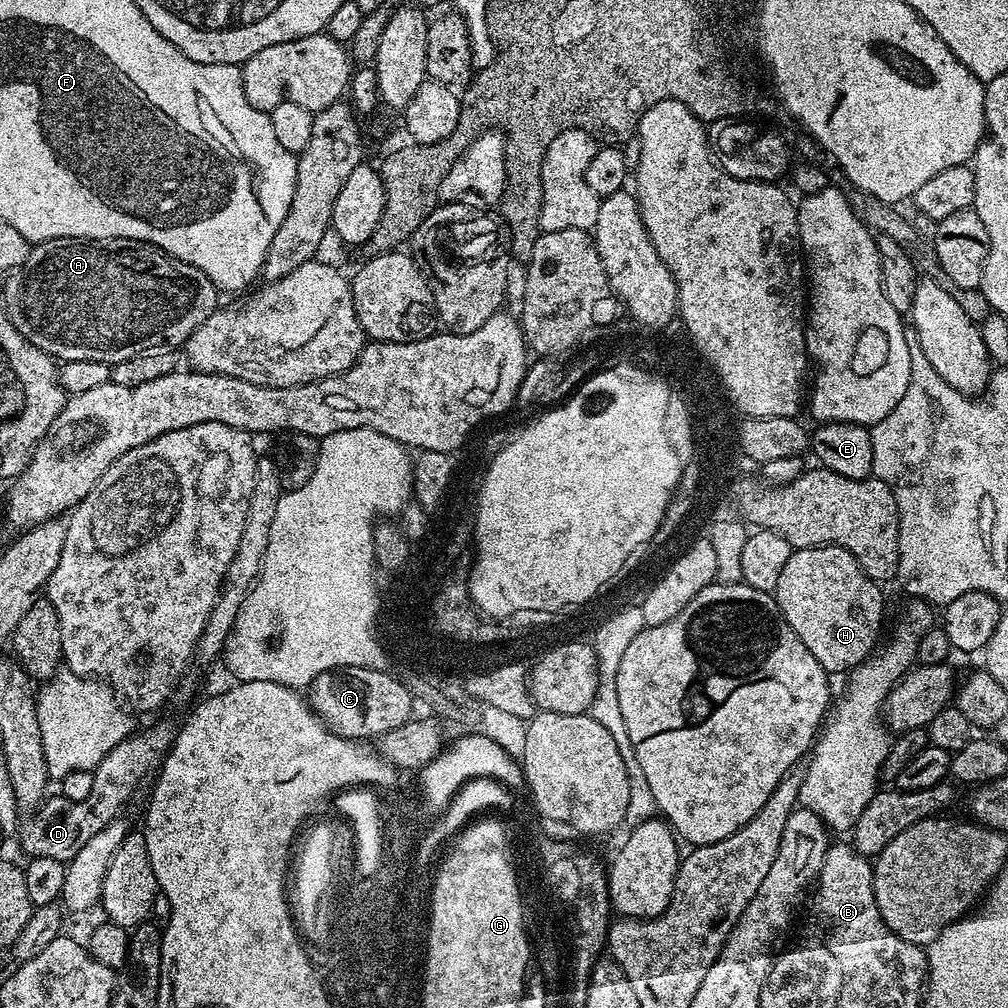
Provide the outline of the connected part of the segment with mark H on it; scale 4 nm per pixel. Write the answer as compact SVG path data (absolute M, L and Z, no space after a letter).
M819 544L817 548L798 548L790 554L774 595L790 630L802 638L806 650L818 658L829 674L836 674L847 673L873 655L884 624L880 588L860 569L853 552L841 544Z

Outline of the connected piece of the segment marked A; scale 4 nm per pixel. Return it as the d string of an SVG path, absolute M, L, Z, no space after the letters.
M78 238L41 240L32 244L26 262L22 262L20 268L15 268L14 271L3 277L2 284L4 284L2 303L8 311L8 320L18 330L18 334L22 334L22 338L26 338L26 342L38 346L38 350L42 350L47 356L60 362L81 360L82 362L102 362L111 366L139 356L141 350L150 350L150 346L170 346L179 349L181 346L187 345L190 334L194 334L194 330L198 330L198 326L202 326L202 322L206 322L206 318L210 318L210 314L214 314L218 307L216 284L210 282L210 278L206 278L206 274L202 274L202 270L166 254L161 248L155 248L153 244L143 244L141 240L127 240L126 238L117 240L79 240Z

